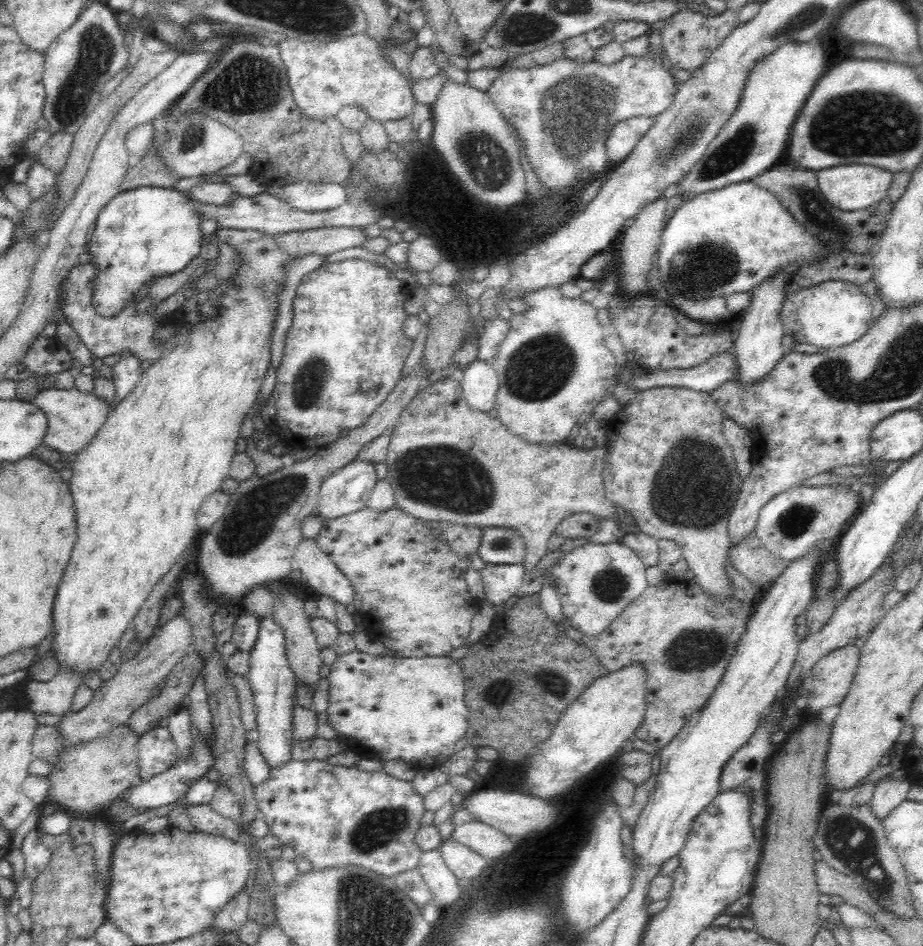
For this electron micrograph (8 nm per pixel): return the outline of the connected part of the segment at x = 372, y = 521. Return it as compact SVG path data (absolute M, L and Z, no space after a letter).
M366 506L343 517L333 519L322 518L320 532L318 532L314 539L319 548L324 551L324 554L330 558L339 571L348 579L348 582L351 582L353 593L355 594L355 601L353 602L355 612L366 624L370 637L383 644L386 650L393 652L393 656L404 658L447 657L452 650L464 645L466 640L468 640L468 634L471 631L471 620L480 609L481 603L480 599L472 596L472 593L468 591L466 574L471 569L471 564L468 562L468 559L464 559L464 557L460 557L460 555L454 553L452 547L448 545L448 541L442 539L442 537L438 537L424 521L412 517L396 507L386 511L375 511Z

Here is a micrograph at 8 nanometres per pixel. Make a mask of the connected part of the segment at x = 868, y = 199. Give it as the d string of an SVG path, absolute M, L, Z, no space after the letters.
M868 164L830 166L830 168L818 170L816 176L824 199L842 211L870 209L873 204L887 198L888 189L892 184L892 172Z

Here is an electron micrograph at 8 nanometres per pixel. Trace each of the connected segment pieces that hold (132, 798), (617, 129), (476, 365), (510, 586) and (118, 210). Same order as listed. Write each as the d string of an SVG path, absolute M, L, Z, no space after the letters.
M214 740L211 747L207 747L204 742L200 744L195 744L193 749L193 758L189 761L179 758L179 762L172 766L170 770L162 772L158 776L146 782L140 782L138 786L129 788L121 794L120 800L123 800L130 808L138 813L146 812L148 810L154 810L154 808L160 808L160 806L172 806L178 803L182 798L184 798L185 793L190 788L190 785L195 780L203 777L208 768L214 763L214 758L212 757L212 750L214 750Z
M632 116L624 122L618 122L610 127L610 136L604 144L604 152L599 150L600 155L604 154L608 162L619 165L632 154L632 150L644 134L654 126L655 117L642 118L641 116Z
M474 359L464 365L461 371L461 385L467 403L474 410L488 413L494 408L500 384L492 361Z
M487 564L479 570L485 590L484 599L494 605L500 605L515 596L525 578L526 565Z
M139 186L120 191L120 194L113 197L95 221L91 248L88 250L95 255L95 259L91 262L99 267L97 286L94 287L94 302L92 302L96 311L105 317L115 315L134 291L144 292L155 279L170 276L186 268L186 264L192 262L192 257L205 250L201 245L202 233L198 231L198 224L202 220L204 219L194 211L194 203L186 201L181 192L172 188Z

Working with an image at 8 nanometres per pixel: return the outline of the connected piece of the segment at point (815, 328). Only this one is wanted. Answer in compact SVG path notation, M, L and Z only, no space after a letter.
M842 280L801 288L794 294L787 294L784 300L781 313L785 336L792 337L795 344L814 344L822 350L851 344L868 332L873 300L858 285Z

